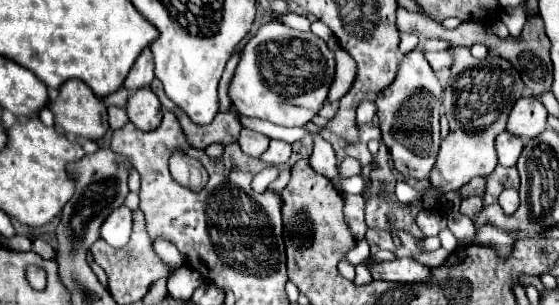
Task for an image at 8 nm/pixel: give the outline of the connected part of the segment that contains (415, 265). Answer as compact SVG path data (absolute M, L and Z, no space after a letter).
M368 259L368 269L374 279L382 281L400 281L400 283L420 283L430 281L430 267L414 259L394 259L394 261L374 261Z

